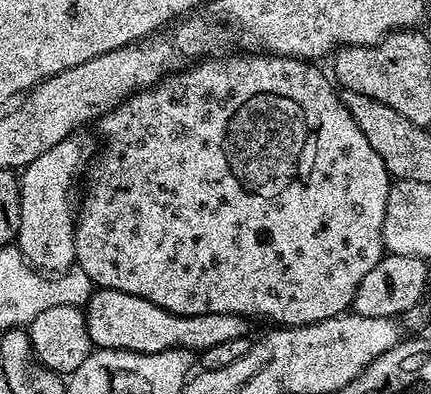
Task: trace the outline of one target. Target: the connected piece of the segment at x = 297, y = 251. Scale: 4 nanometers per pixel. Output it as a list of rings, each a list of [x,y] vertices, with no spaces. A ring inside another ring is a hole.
[[[239,51],[239,52],[236,52],[236,53],[235,53],[235,54],[234,54],[234,55],[235,55],[235,56],[236,56],[236,57],[223,57],[223,56],[224,56],[224,55],[216,55],[216,56],[214,56],[214,57],[212,57],[212,58],[210,58],[210,59],[204,59],[204,60],[202,60],[202,61],[200,61],[200,62],[198,62],[198,63],[195,63],[195,64],[192,64],[192,65],[191,65],[191,66],[190,66],[190,67],[184,67],[184,68],[182,68],[182,69],[180,69],[180,70],[178,70],[178,71],[176,71],[176,72],[174,72],[174,73],[172,73],[172,74],[170,74],[170,75],[168,75],[168,76],[166,76],[166,77],[164,77],[164,78],[163,78],[163,80],[162,80],[162,81],[160,81],[160,82],[159,82],[159,84],[157,84],[157,85],[153,85],[153,86],[151,86],[151,88],[149,88],[149,89],[142,89],[142,91],[141,91],[141,92],[139,92],[139,93],[135,93],[135,94],[134,94],[134,95],[133,95],[133,96],[131,96],[131,97],[129,97],[129,98],[127,98],[127,100],[125,100],[125,101],[123,101],[123,102],[122,102],[122,103],[120,103],[120,105],[119,105],[119,106],[118,106],[118,107],[116,107],[116,109],[110,109],[110,110],[109,110],[109,111],[108,111],[108,112],[107,112],[107,114],[105,114],[105,115],[104,115],[104,117],[100,117],[100,118],[99,118],[99,120],[98,120],[98,122],[97,122],[97,128],[99,128],[99,133],[100,133],[100,135],[101,135],[101,136],[103,136],[103,150],[101,150],[101,151],[100,151],[100,153],[99,153],[99,150],[98,150],[98,153],[97,153],[97,156],[96,156],[96,157],[95,157],[95,158],[94,158],[94,161],[93,161],[93,164],[92,164],[92,165],[91,165],[91,166],[90,166],[90,169],[89,169],[89,176],[88,176],[88,177],[87,177],[87,178],[86,178],[86,181],[85,181],[85,189],[86,189],[86,185],[87,185],[87,194],[85,194],[85,195],[84,195],[84,197],[83,197],[83,194],[82,194],[82,197],[81,197],[81,204],[80,204],[80,205],[79,205],[79,206],[78,206],[78,209],[77,209],[77,220],[76,220],[76,222],[75,222],[75,265],[76,265],[76,266],[77,266],[77,268],[79,268],[79,269],[80,269],[80,270],[81,270],[81,271],[85,271],[85,275],[89,275],[89,279],[90,279],[90,280],[91,280],[91,281],[92,281],[92,283],[94,283],[94,284],[95,284],[95,285],[96,285],[96,286],[97,286],[97,287],[98,287],[98,288],[100,288],[100,289],[112,289],[112,290],[113,290],[113,291],[125,291],[125,292],[126,292],[126,293],[128,293],[128,294],[129,294],[129,295],[137,295],[137,296],[138,296],[138,297],[140,297],[140,298],[141,298],[141,299],[149,299],[149,303],[157,303],[157,307],[161,307],[161,308],[162,308],[162,309],[164,309],[164,310],[165,310],[165,311],[169,311],[169,312],[170,312],[170,313],[176,313],[176,314],[177,314],[177,315],[181,315],[181,316],[182,316],[182,317],[192,317],[192,316],[193,316],[193,315],[209,315],[209,314],[210,314],[210,313],[232,313],[232,314],[233,314],[233,315],[237,315],[237,316],[238,316],[238,317],[246,317],[246,318],[248,318],[248,319],[254,319],[254,317],[264,317],[264,319],[265,319],[265,320],[267,320],[267,321],[272,321],[272,322],[271,322],[271,323],[270,323],[270,324],[271,324],[271,325],[272,325],[272,326],[275,326],[275,327],[286,327],[286,326],[289,326],[289,325],[308,325],[308,324],[309,324],[309,323],[317,323],[317,322],[318,322],[318,321],[324,321],[324,320],[325,320],[325,319],[333,319],[333,318],[334,318],[334,317],[342,317],[342,316],[343,316],[343,314],[344,314],[344,313],[346,313],[346,312],[348,312],[348,310],[350,310],[350,309],[351,309],[351,308],[352,308],[352,306],[354,306],[354,303],[355,303],[355,296],[356,296],[356,295],[357,295],[357,287],[361,287],[361,279],[365,279],[365,275],[369,275],[369,271],[373,271],[373,267],[377,267],[377,263],[378,263],[378,262],[379,262],[379,261],[380,261],[380,259],[382,259],[382,258],[383,258],[383,256],[384,256],[384,255],[385,255],[385,250],[384,250],[384,248],[383,248],[383,228],[384,228],[384,227],[385,227],[385,211],[386,211],[386,207],[387,207],[387,204],[388,204],[388,203],[389,203],[389,191],[390,191],[390,190],[391,190],[391,187],[392,187],[392,184],[393,184],[393,178],[392,178],[392,176],[391,176],[391,174],[390,174],[390,173],[388,173],[388,172],[387,172],[387,169],[386,169],[386,167],[385,167],[385,163],[383,163],[383,162],[382,162],[382,159],[381,159],[381,155],[377,155],[377,151],[373,151],[373,147],[372,147],[372,146],[371,146],[371,144],[369,144],[369,139],[365,139],[365,135],[361,135],[361,127],[357,127],[357,123],[353,123],[353,115],[349,115],[349,111],[348,111],[348,110],[347,110],[347,108],[346,108],[346,107],[345,107],[345,103],[344,103],[344,102],[343,102],[343,99],[342,99],[342,96],[341,96],[341,93],[340,93],[340,90],[339,90],[339,89],[338,89],[338,88],[336,88],[336,86],[335,86],[335,85],[334,85],[334,84],[333,84],[333,81],[332,81],[332,78],[331,78],[331,77],[330,77],[330,76],[328,76],[328,74],[327,74],[327,77],[328,77],[328,78],[327,78],[327,77],[326,77],[326,75],[325,75],[325,74],[323,74],[323,73],[322,73],[322,71],[321,71],[321,70],[319,70],[319,69],[318,69],[318,68],[319,68],[319,67],[320,67],[320,66],[319,66],[319,65],[318,65],[318,64],[315,64],[315,63],[312,63],[312,62],[309,62],[309,61],[301,61],[301,60],[299,60],[299,58],[298,58],[298,57],[273,57],[273,56],[271,56],[271,54],[270,54],[270,53],[249,53],[249,52],[246,52],[246,51]]]

